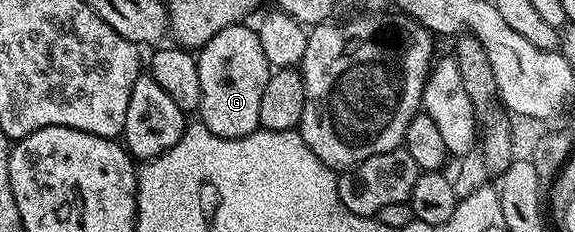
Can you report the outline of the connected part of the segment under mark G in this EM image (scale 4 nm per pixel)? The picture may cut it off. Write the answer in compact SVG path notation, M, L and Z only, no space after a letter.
M243 22L225 26L197 52L201 78L201 102L197 116L210 132L221 138L245 138L260 131L261 94L273 69L261 50L258 31L247 26Z

